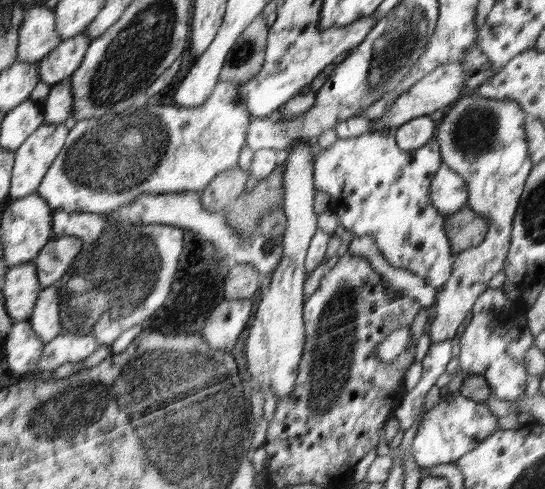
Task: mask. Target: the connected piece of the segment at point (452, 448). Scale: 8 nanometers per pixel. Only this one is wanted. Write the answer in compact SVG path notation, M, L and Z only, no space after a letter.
M456 393L450 395L449 399L442 397L437 405L425 411L420 426L416 427L411 453L416 464L426 468L443 462L454 462L499 429L498 417L490 411L486 402L481 403Z

